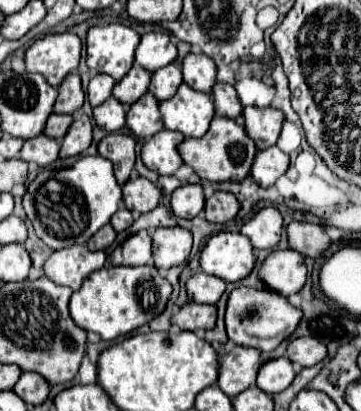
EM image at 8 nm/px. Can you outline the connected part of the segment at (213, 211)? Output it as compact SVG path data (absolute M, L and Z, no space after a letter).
M218 191L212 197L208 197L206 207L204 207L206 219L210 223L226 223L234 219L238 211L240 211L238 199L232 193L224 193L224 191Z

